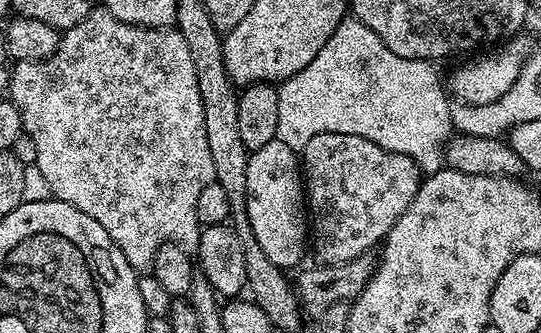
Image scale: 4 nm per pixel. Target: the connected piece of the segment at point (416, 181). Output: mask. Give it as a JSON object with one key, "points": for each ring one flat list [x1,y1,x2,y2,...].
{"points":[[321,133,317,137,313,137,313,141,309,141,309,145,305,145,302,149,301,171,305,176,305,203,309,208,309,243,313,251,315,247,315,255,319,258,316,260,325,267,344,263,345,261,353,261,357,257,368,254,372,250,370,247,376,246,375,248,378,248,386,240,387,235,393,229,393,225,397,225,401,213,405,213,405,209,409,209,413,197,417,197,421,182,419,166,409,157,405,157,401,153,386,151,381,149,381,145,377,145,365,137,357,137,349,133]]}

